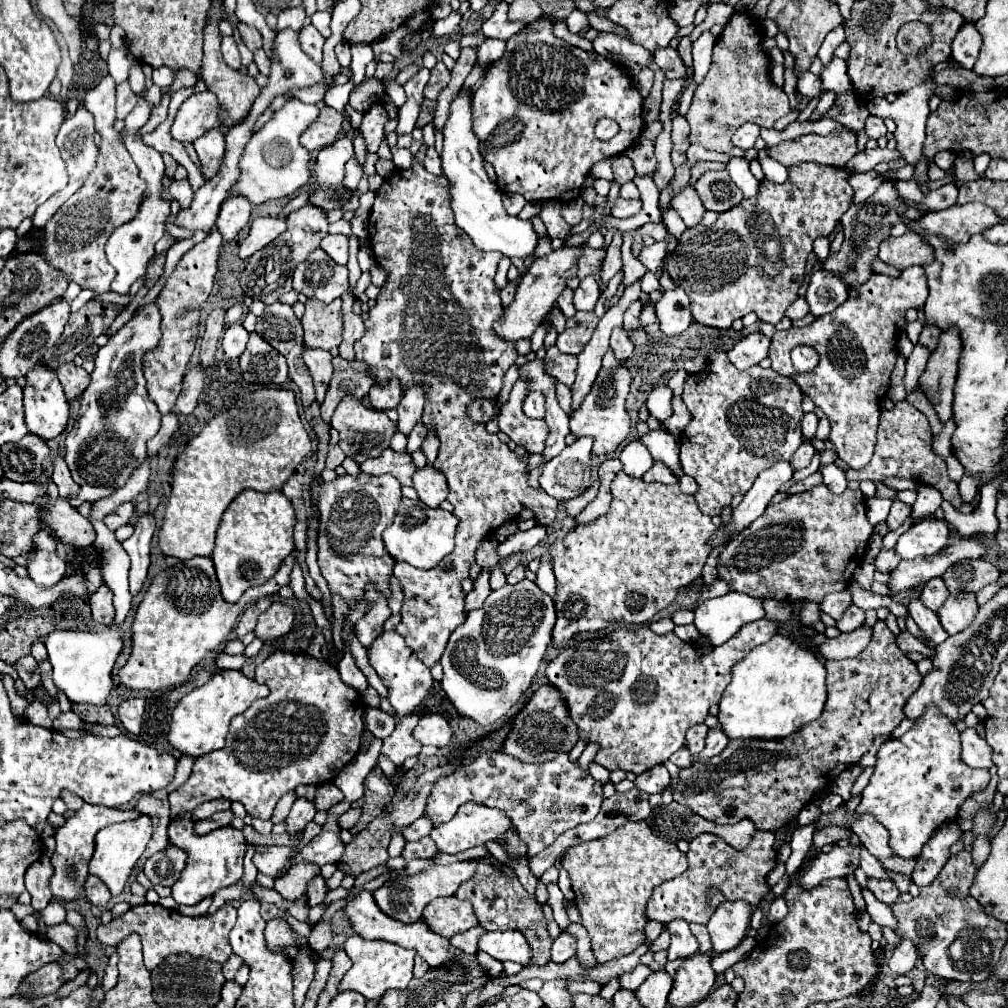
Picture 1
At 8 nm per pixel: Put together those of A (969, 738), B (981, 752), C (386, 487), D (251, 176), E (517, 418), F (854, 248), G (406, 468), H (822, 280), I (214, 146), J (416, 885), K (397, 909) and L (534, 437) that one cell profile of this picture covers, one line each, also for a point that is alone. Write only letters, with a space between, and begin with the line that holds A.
A B
C
D
E L
F
G
H
I
J K

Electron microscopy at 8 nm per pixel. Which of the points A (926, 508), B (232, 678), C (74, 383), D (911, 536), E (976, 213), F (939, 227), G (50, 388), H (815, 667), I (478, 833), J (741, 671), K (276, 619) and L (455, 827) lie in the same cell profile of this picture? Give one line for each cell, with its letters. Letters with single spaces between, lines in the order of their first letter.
A
B
C
D
E F
G
H J
I L
K

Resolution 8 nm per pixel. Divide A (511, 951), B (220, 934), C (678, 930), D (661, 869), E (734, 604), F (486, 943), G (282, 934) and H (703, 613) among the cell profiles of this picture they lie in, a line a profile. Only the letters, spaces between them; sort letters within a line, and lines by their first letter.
A F
B
C
D
E H
G

